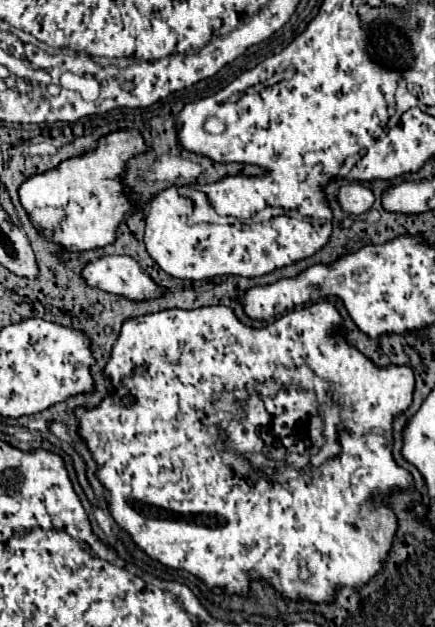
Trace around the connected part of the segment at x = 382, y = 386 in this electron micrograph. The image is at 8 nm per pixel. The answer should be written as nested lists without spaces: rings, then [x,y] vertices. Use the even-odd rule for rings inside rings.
[[[317,302],[317,304],[313,304],[313,306],[309,306],[309,308],[301,308],[301,310],[293,310],[293,312],[289,312],[289,314],[285,314],[285,316],[281,316],[281,318],[277,318],[277,320],[273,320],[271,324],[267,324],[265,328],[247,328],[245,324],[241,324],[237,318],[235,318],[235,314],[233,314],[233,310],[231,308],[227,308],[227,306],[209,306],[209,308],[197,308],[197,310],[179,310],[179,308],[173,308],[173,310],[161,310],[161,312],[155,312],[155,314],[147,314],[147,316],[139,316],[139,318],[133,318],[133,320],[127,320],[125,324],[123,324],[123,328],[121,328],[121,334],[119,334],[119,338],[117,338],[117,342],[115,342],[115,346],[113,346],[113,350],[111,350],[111,360],[109,360],[109,364],[107,364],[107,368],[105,368],[105,374],[111,378],[111,382],[113,382],[113,386],[115,386],[115,394],[113,396],[109,396],[109,398],[105,398],[103,402],[101,402],[101,406],[99,408],[95,408],[95,410],[77,410],[77,418],[79,418],[79,424],[81,424],[81,436],[85,438],[85,442],[87,442],[87,446],[89,446],[89,450],[91,450],[91,454],[93,454],[93,458],[97,460],[97,464],[99,464],[99,480],[103,482],[103,486],[109,490],[109,500],[111,500],[111,514],[113,514],[113,518],[115,518],[115,522],[123,528],[123,530],[127,530],[129,534],[131,534],[131,538],[135,540],[135,544],[141,548],[141,550],[145,550],[151,558],[155,558],[155,560],[159,560],[161,564],[165,564],[165,566],[171,566],[171,568],[183,568],[183,570],[187,570],[187,572],[191,572],[191,574],[195,574],[197,578],[201,578],[209,588],[213,588],[217,594],[219,592],[235,592],[235,594],[247,594],[247,584],[249,584],[249,580],[251,578],[265,578],[265,580],[269,580],[287,600],[297,600],[297,598],[309,598],[311,602],[327,602],[327,600],[331,600],[331,596],[333,596],[333,592],[335,592],[335,586],[353,586],[353,588],[359,588],[359,586],[363,586],[363,584],[367,584],[367,580],[369,578],[373,578],[377,572],[379,572],[379,566],[383,566],[383,558],[387,556],[387,550],[391,548],[391,538],[393,538],[393,534],[395,534],[395,530],[397,530],[397,520],[395,520],[395,516],[393,516],[393,512],[385,506],[385,504],[381,504],[381,502],[375,502],[375,498],[385,498],[389,492],[393,492],[393,488],[397,488],[397,486],[401,486],[401,488],[413,488],[411,486],[411,474],[407,472],[407,470],[403,470],[403,468],[399,468],[397,464],[395,464],[395,460],[393,460],[393,456],[391,456],[391,444],[385,444],[385,450],[383,450],[383,440],[379,442],[379,438],[375,440],[375,438],[369,438],[369,432],[373,430],[373,428],[379,428],[379,430],[383,430],[385,434],[391,434],[391,420],[393,420],[393,416],[395,414],[399,414],[399,412],[403,412],[409,404],[411,404],[411,396],[413,396],[413,386],[415,386],[415,378],[413,378],[413,370],[411,368],[405,368],[405,366],[387,366],[387,368],[379,368],[379,366],[375,366],[369,358],[365,358],[361,352],[357,352],[355,348],[351,348],[347,342],[345,342],[345,338],[343,336],[339,336],[339,338],[335,338],[335,336],[331,336],[329,338],[329,330],[333,328],[333,326],[337,326],[337,324],[341,324],[341,316],[339,316],[339,312],[335,310],[335,306],[331,304],[331,302]],[[307,364],[314,373],[328,381],[334,381],[334,392],[327,391],[325,400],[337,400],[339,402],[339,406],[347,406],[347,408],[341,408],[339,410],[339,414],[341,414],[341,420],[343,420],[343,428],[347,428],[347,432],[345,434],[339,434],[337,436],[337,440],[339,440],[339,444],[341,444],[341,452],[337,454],[337,456],[333,456],[333,458],[325,458],[319,466],[313,466],[311,470],[309,470],[309,476],[297,476],[297,478],[291,478],[291,480],[287,480],[287,482],[277,482],[277,480],[273,480],[271,476],[261,476],[259,480],[253,480],[253,478],[247,478],[247,476],[241,476],[241,474],[237,474],[235,470],[233,470],[233,466],[231,464],[225,464],[223,462],[223,452],[225,452],[225,448],[223,448],[223,438],[225,438],[225,434],[227,434],[227,442],[225,442],[225,446],[229,448],[235,448],[235,452],[237,454],[241,454],[241,452],[251,452],[251,458],[255,458],[259,464],[263,464],[263,462],[267,462],[267,464],[273,464],[273,466],[281,466],[281,464],[285,464],[285,438],[289,438],[289,436],[299,436],[299,434],[305,434],[305,438],[311,438],[311,434],[315,434],[315,432],[319,432],[321,430],[321,426],[323,426],[323,422],[321,422],[321,416],[319,416],[319,404],[315,402],[315,396],[311,394],[311,392],[297,392],[297,390],[293,390],[293,388],[289,388],[289,390],[279,390],[277,392],[277,396],[271,400],[271,398],[259,398],[257,394],[255,394],[255,388],[257,388],[257,384],[261,384],[261,382],[265,382],[265,380],[273,380],[273,374],[275,374],[275,370],[277,370],[277,366],[285,366],[285,368],[298,368],[300,366],[305,366]],[[121,392],[137,392],[137,420],[135,420],[135,400],[133,400],[133,408],[129,406],[129,394],[121,394]],[[223,392],[227,392],[229,396],[235,396],[235,392],[241,392],[243,396],[249,396],[247,398],[247,402],[241,402],[241,406],[243,406],[243,410],[245,410],[245,420],[241,420],[241,422],[231,422],[227,428],[225,428],[225,434],[219,430],[219,426],[215,426],[215,424],[205,424],[203,422],[203,418],[207,416],[207,414],[211,414],[211,412],[215,412],[215,404],[219,402],[219,396],[223,394]],[[113,408],[125,408],[125,422],[123,422],[123,414],[119,414],[119,418],[115,418],[115,410]]]

